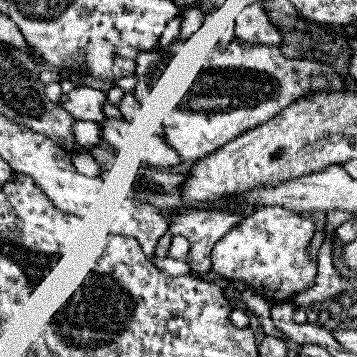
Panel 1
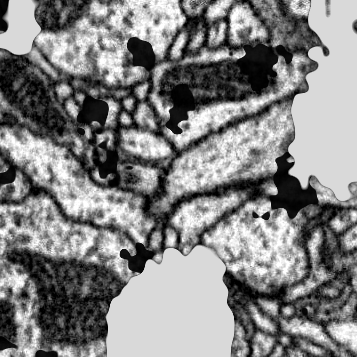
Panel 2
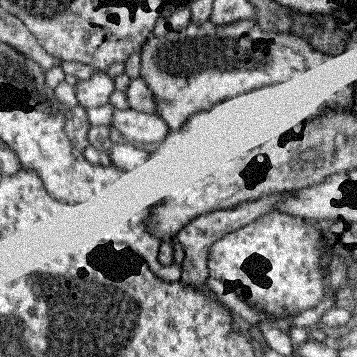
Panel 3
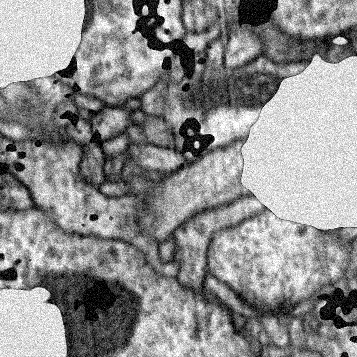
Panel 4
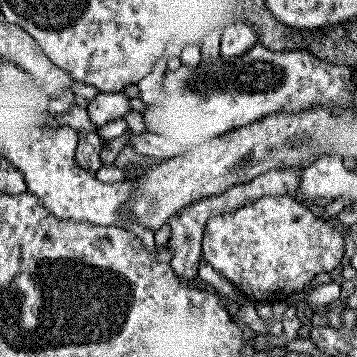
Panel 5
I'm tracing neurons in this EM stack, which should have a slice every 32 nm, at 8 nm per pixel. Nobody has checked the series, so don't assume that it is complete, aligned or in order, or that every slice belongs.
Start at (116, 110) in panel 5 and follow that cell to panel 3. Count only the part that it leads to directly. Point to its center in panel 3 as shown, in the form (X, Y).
(96, 92)

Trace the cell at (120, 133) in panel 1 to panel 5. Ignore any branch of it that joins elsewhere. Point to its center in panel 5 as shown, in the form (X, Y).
(159, 147)

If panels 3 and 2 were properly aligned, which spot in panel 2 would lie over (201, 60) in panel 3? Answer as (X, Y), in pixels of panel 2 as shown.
(213, 87)

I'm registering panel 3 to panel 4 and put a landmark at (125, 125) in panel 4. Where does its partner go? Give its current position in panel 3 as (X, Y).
(112, 91)

